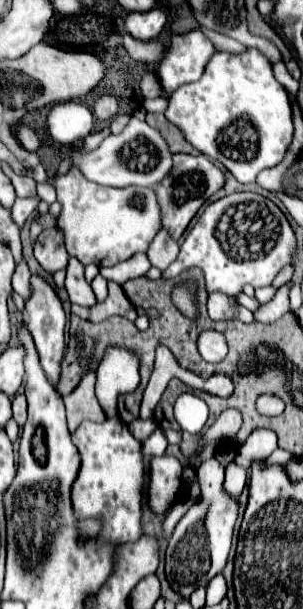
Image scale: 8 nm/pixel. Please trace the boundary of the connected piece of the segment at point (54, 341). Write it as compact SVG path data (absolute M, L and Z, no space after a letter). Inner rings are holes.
M31 276L31 286L33 286L33 294L25 304L25 310L27 310L25 322L27 322L27 328L31 330L33 340L35 340L35 346L37 346L39 358L41 358L41 366L43 366L49 382L53 386L57 386L59 374L61 374L61 360L65 354L65 320L67 318L65 318L63 306L59 302L55 290L45 280L41 280L39 276Z

